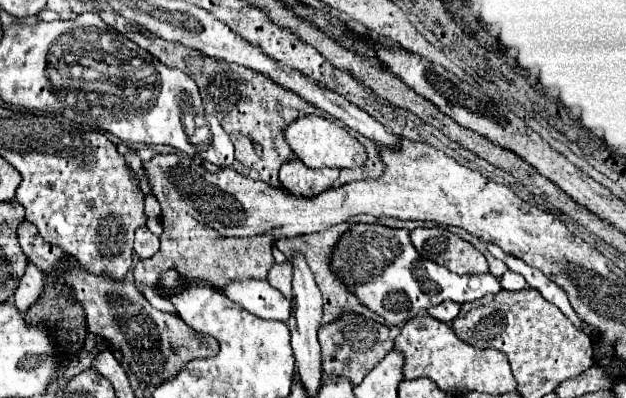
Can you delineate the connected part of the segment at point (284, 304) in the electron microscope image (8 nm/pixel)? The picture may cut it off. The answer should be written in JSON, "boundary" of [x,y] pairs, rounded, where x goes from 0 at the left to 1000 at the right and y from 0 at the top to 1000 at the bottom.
{"boundary":[[[372,706],[353,736],[417,802],[458,807],[465,791],[465,756],[427,706]]]}

